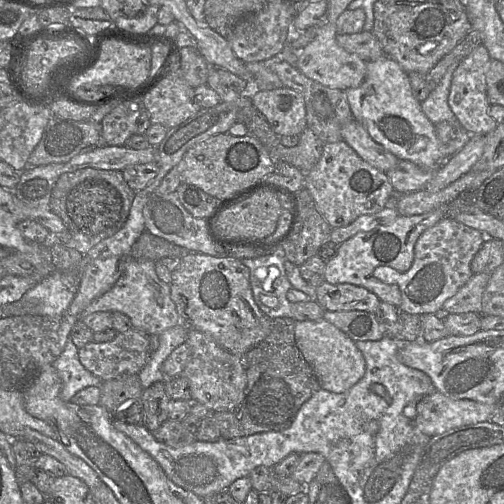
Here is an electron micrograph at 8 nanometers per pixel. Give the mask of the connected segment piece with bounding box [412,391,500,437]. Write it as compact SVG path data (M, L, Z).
M435 391L417 403L412 422L418 430L432 437L456 427L490 421L499 405L452 399Z

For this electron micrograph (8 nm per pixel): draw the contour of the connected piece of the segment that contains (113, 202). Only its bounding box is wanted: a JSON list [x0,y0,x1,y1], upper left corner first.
[49,167,135,255]

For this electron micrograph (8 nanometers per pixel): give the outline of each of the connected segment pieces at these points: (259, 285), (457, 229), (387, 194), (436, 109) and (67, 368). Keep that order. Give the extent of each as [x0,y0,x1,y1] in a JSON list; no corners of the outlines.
[[240,250,316,320],[373,217,483,315],[276,141,393,229],[421,62,460,126],[52,337,102,402]]

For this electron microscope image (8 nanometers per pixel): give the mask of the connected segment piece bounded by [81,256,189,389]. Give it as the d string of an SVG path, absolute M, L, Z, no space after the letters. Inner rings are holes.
M128 256L126 265L122 275L112 286L110 290L94 299L82 312L81 320L84 316L92 314L94 312L121 312L130 318L133 328L140 330L149 335L151 341L151 355L138 373L139 380L143 389L151 386L158 381L165 381L165 377L162 373L162 364L170 353L179 345L184 343L187 338L189 327L182 323L182 320L177 312L176 305L170 296L170 285L159 279L155 271L155 262L145 259L134 259Z

